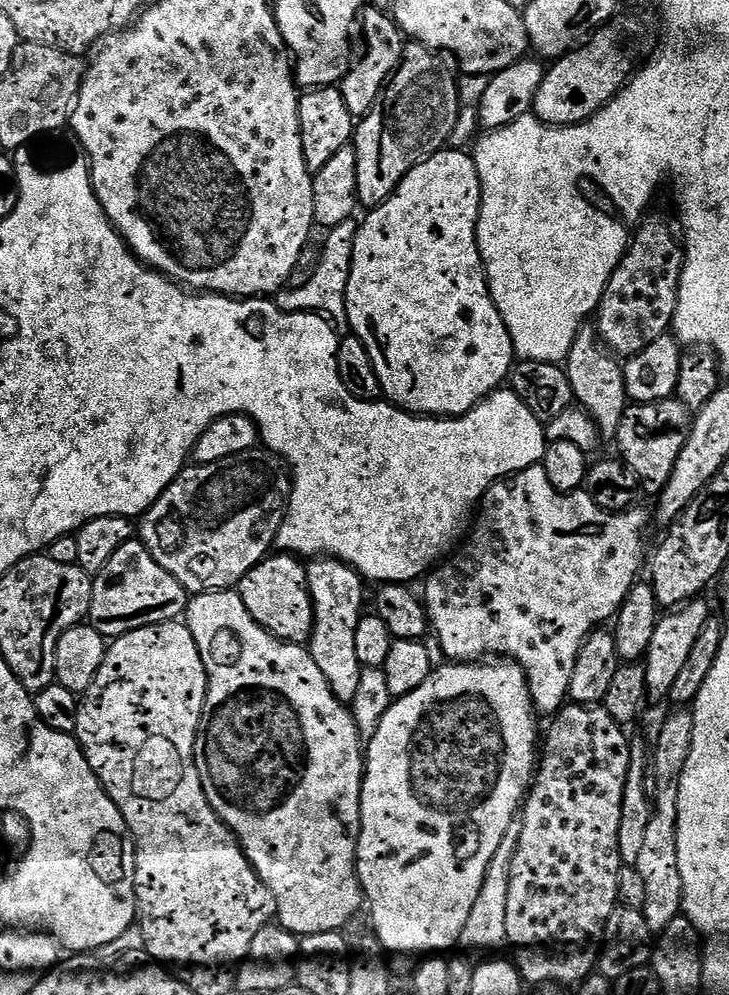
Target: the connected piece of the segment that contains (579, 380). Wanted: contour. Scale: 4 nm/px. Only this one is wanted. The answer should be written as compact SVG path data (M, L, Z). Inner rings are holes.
M595 327L581 328L574 338L574 346L570 346L570 354L566 361L566 371L570 378L575 403L590 414L590 418L598 426L601 437L615 437L624 412L630 406L630 401L626 394L621 361L609 352Z

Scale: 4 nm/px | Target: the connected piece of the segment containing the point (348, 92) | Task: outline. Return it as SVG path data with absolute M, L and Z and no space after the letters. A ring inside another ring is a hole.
M365 7L359 21L358 32L364 35L364 49L359 49L358 55L353 59L348 73L340 81L338 87L346 106L353 118L363 118L371 112L378 94L384 90L384 83L388 75L396 69L400 56L404 53L406 43L399 26L388 12L377 8Z

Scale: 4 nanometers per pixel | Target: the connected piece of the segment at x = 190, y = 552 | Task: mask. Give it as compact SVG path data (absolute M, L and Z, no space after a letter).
M267 450L243 452L234 458L222 458L222 462L191 467L172 485L169 483L144 513L138 524L139 539L150 550L154 562L174 574L189 594L235 589L243 576L273 551L292 496L290 469L280 457Z

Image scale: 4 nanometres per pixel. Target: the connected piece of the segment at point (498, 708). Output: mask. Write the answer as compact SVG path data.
M448 662L445 665L445 668L437 667L426 678L426 682L418 686L418 690L393 699L378 724L377 733L366 744L364 785L360 791L360 836L356 840L356 873L360 875L360 886L364 889L367 907L372 907L372 924L376 927L377 938L390 951L401 952L404 956L411 952L444 954L447 948L455 949L459 945L466 918L470 918L474 902L478 902L489 879L488 867L499 854L500 843L507 838L508 831L511 828L513 831L514 821L521 811L528 789L532 787L534 773L538 768L538 716L532 706L528 679L520 665L515 662Z

